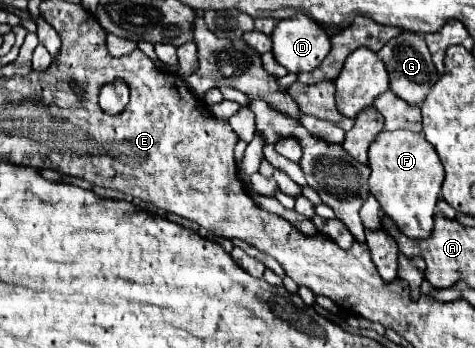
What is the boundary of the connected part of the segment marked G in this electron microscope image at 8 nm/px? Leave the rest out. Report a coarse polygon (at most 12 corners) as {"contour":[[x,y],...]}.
{"contour":[[402,33],[378,57],[390,89],[422,105],[438,81],[422,35]]}

